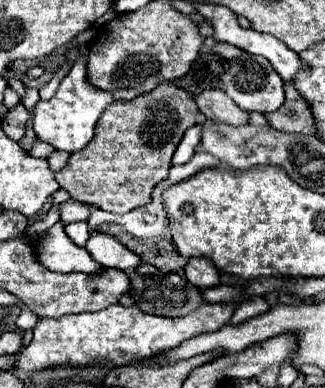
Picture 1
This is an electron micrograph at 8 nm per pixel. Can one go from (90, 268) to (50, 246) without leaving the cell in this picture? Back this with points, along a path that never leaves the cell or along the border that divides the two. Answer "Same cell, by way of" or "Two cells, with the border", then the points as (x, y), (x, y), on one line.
Same cell, by way of (69, 259)

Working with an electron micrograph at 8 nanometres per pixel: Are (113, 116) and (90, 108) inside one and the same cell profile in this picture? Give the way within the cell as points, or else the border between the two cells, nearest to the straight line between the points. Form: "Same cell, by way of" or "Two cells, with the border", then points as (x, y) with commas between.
Two cells, with the border (71, 155), (83, 150), (91, 143), (100, 116), (115, 100)

